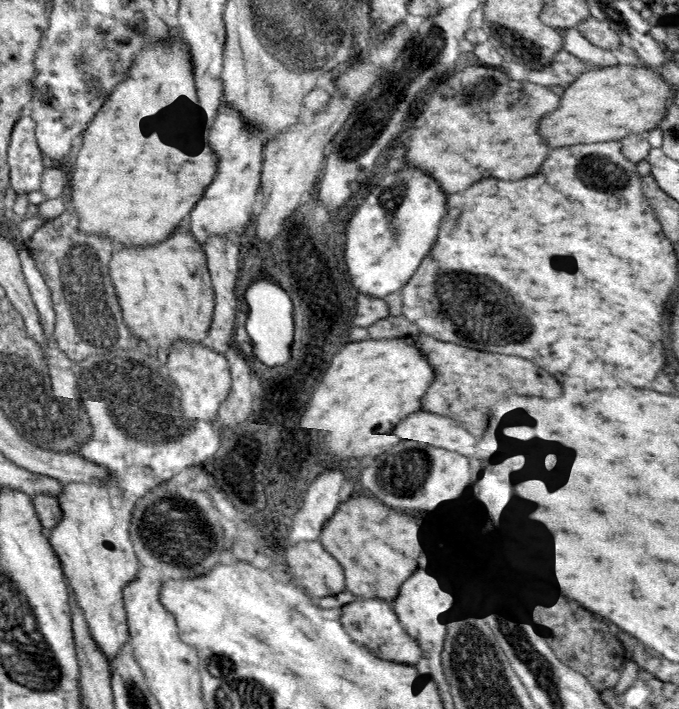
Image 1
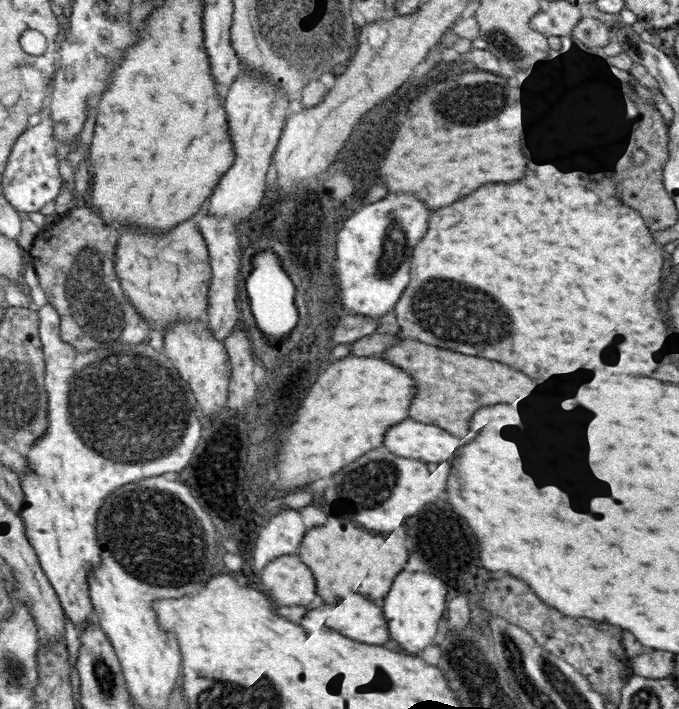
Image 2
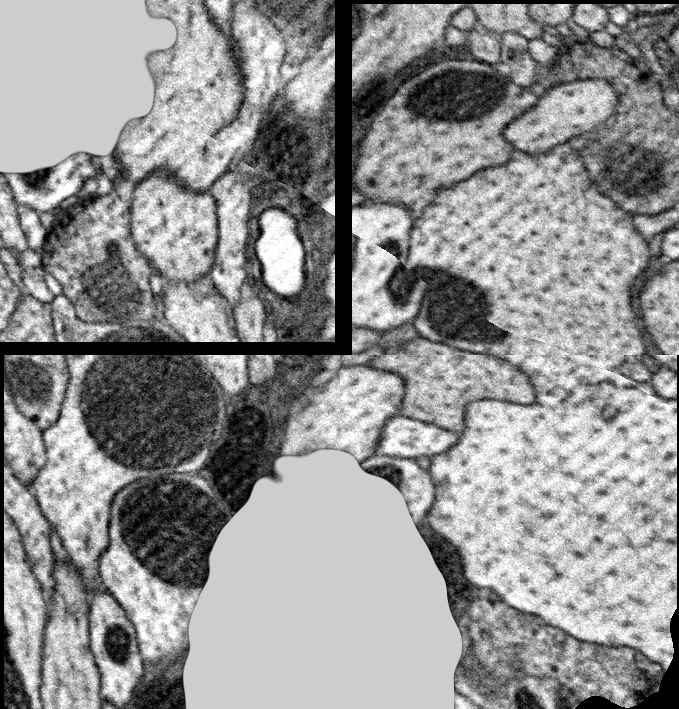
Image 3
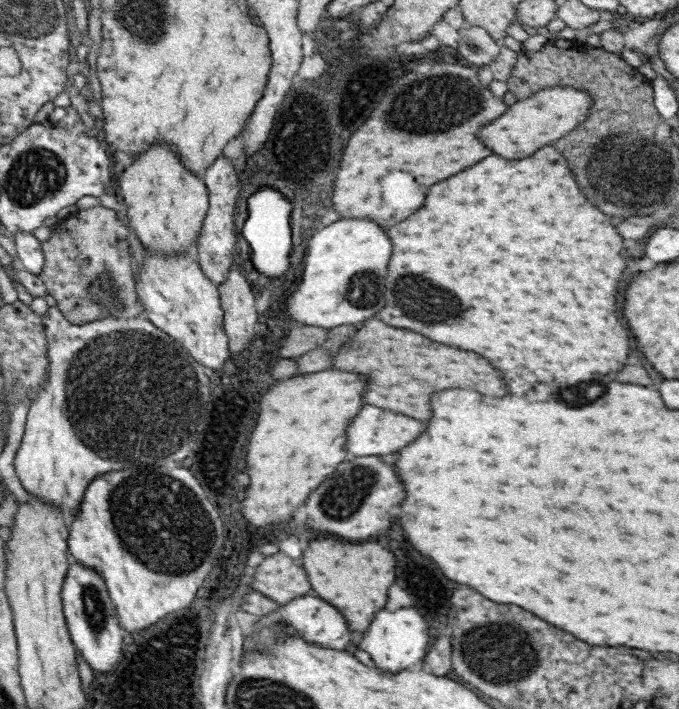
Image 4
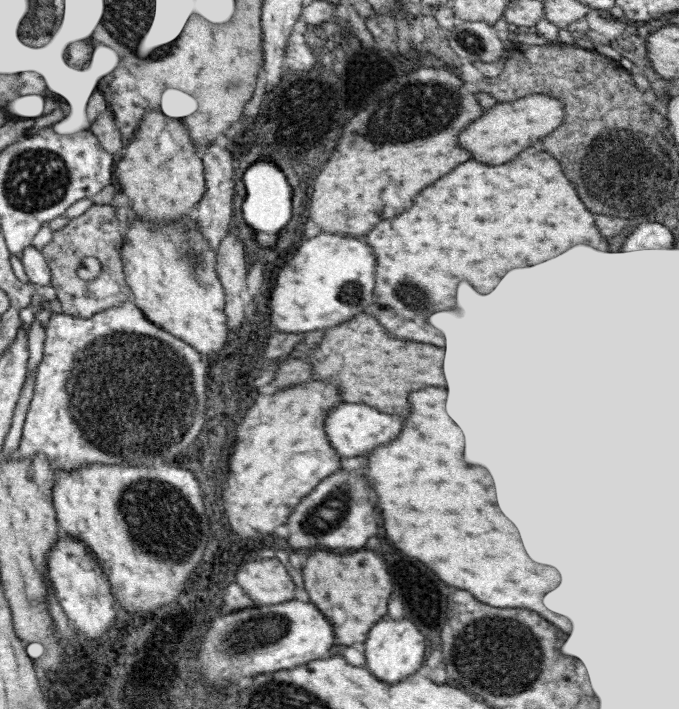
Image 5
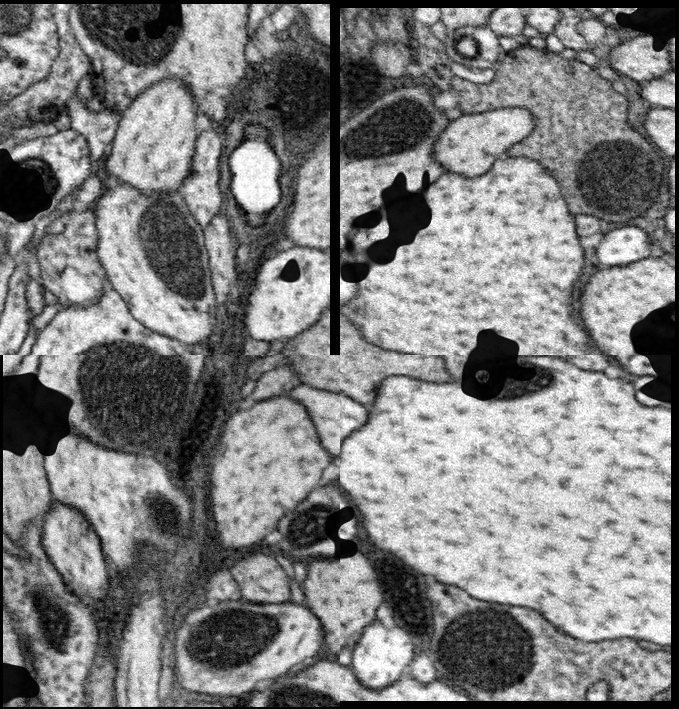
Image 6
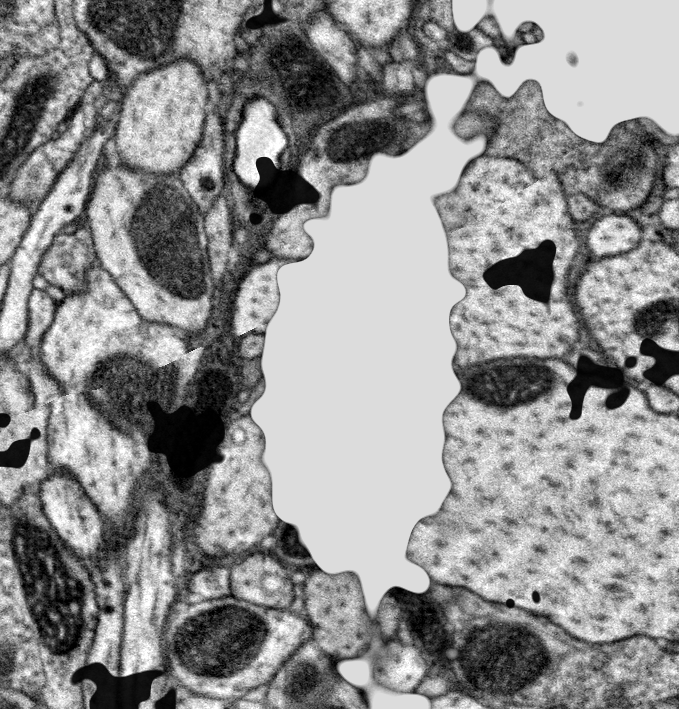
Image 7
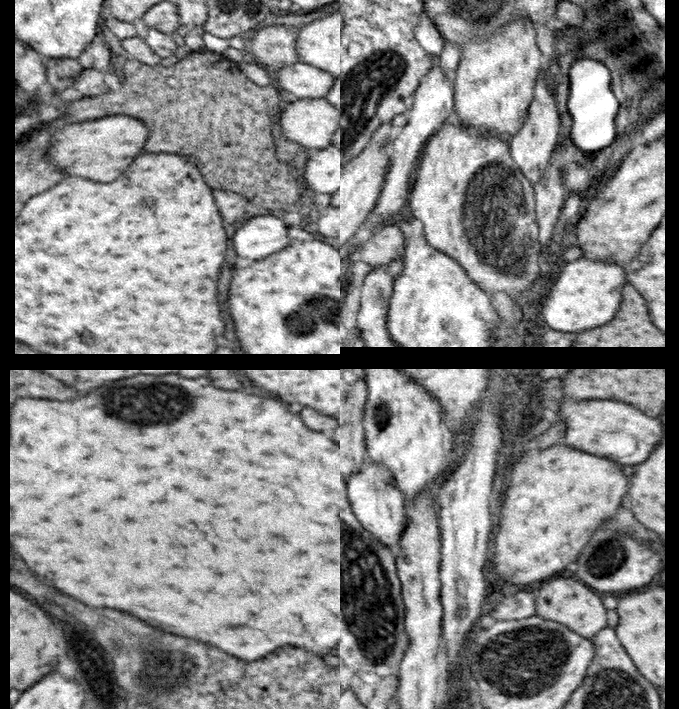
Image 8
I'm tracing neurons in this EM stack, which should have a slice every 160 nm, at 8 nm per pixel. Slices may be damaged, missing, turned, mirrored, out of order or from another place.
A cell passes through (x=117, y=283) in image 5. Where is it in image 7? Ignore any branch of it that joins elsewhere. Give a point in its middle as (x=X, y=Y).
(x=64, y=264)

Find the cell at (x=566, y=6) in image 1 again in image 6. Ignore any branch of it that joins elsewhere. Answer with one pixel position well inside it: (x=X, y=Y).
(x=507, y=21)

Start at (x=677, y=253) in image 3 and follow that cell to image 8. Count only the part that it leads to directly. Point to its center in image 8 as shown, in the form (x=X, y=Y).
(x=261, y=237)

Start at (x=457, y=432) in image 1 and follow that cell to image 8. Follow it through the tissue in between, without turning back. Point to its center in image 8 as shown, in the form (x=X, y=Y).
(x=611, y=429)

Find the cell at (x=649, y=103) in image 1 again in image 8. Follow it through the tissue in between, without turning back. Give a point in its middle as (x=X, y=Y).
(x=100, y=150)

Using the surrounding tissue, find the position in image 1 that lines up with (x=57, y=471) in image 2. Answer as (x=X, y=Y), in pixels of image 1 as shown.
(x=79, y=464)

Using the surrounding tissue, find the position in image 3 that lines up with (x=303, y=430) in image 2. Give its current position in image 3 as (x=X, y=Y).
(x=326, y=428)

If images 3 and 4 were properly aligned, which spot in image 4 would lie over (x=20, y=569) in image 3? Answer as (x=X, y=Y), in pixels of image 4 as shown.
(x=5, y=563)

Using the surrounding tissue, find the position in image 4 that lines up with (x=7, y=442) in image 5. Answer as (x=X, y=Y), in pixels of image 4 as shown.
(x=7, y=442)

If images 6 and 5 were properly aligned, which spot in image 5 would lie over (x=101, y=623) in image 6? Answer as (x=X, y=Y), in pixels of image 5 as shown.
(x=98, y=626)

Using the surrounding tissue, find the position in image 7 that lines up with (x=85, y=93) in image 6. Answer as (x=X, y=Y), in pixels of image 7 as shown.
(x=87, y=93)

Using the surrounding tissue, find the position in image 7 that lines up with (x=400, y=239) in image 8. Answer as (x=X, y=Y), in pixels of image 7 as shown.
(x=67, y=251)

